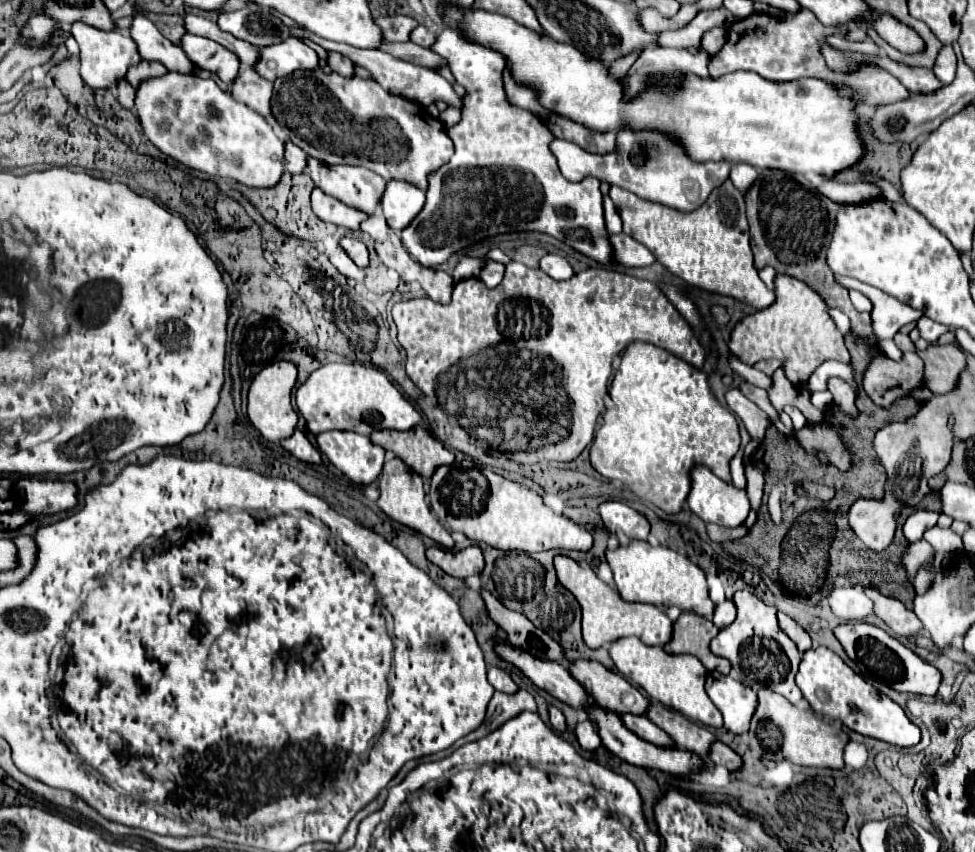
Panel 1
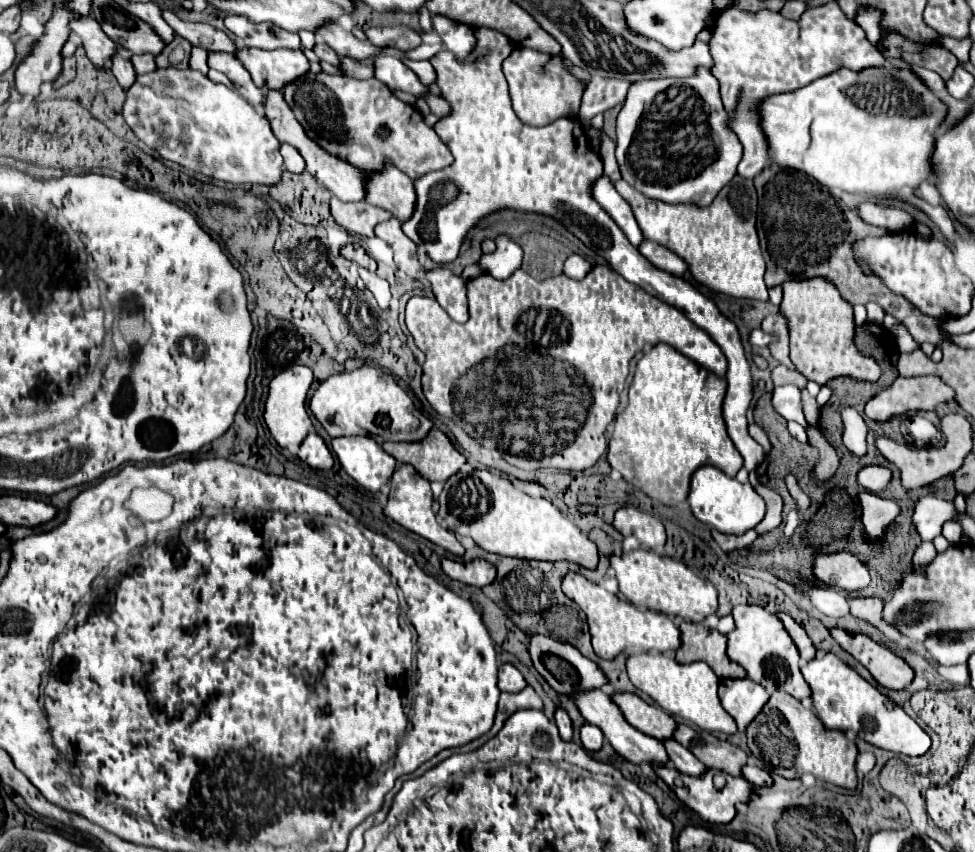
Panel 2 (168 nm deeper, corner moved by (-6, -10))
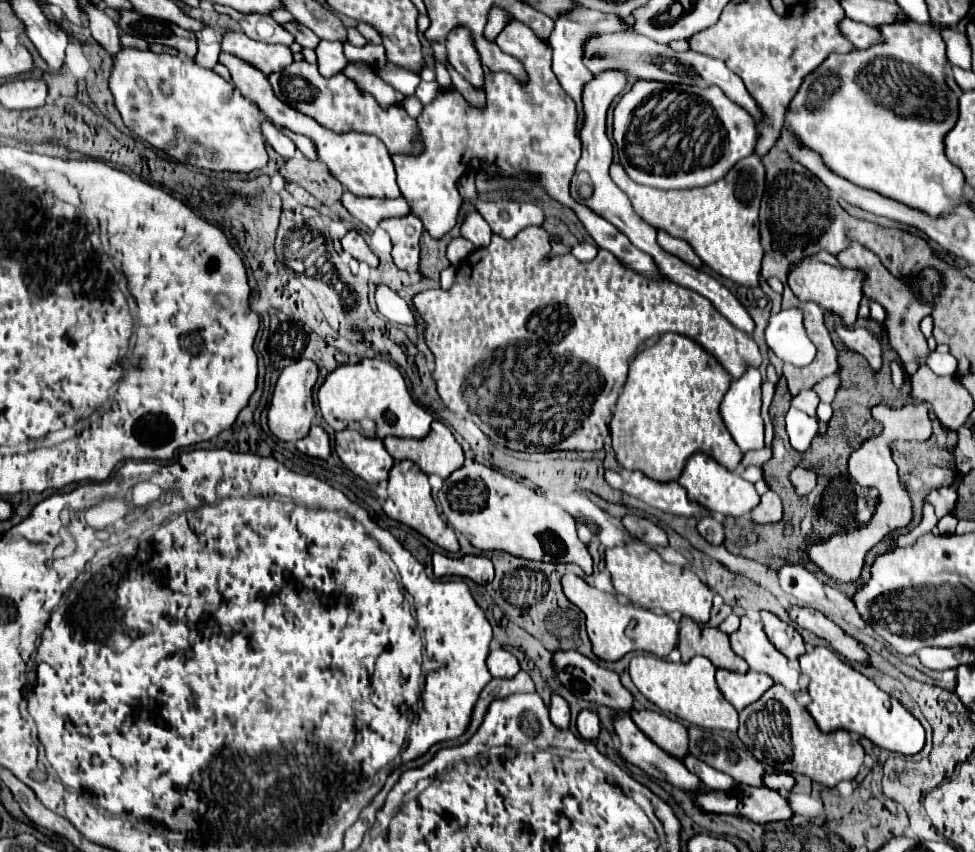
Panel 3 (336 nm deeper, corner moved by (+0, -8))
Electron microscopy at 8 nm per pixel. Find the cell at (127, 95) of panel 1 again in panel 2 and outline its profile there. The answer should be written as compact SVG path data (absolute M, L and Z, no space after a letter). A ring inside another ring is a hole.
M118 50L116 56L112 56L112 74L116 76L116 80L120 82L120 86L126 90L132 86L132 82L136 80L136 72L132 62Z

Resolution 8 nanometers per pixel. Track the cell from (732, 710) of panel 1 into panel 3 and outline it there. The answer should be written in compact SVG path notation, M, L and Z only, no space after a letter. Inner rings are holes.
M718 670L716 672L716 682L724 698L740 712L752 702L756 702L770 686L772 678L760 672L748 670L746 674L730 672L730 670Z

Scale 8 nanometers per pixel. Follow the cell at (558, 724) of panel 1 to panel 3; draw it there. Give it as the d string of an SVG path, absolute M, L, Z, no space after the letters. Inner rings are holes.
M552 694L552 704L550 704L550 720L556 728L560 730L566 730L568 728L568 722L570 722L570 708L568 708L568 702L558 696L558 694Z

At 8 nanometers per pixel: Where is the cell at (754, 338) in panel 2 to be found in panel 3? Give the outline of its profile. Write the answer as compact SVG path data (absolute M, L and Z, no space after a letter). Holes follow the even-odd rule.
M782 310L770 316L764 340L782 362L794 366L808 366L816 356L816 348L804 332L800 310Z

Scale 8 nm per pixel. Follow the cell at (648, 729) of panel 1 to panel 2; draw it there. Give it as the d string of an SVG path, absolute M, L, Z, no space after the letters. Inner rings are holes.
M664 740L664 746L666 746L666 752L670 756L670 764L676 770L680 770L688 776L702 776L708 770L688 748L678 744L676 740Z

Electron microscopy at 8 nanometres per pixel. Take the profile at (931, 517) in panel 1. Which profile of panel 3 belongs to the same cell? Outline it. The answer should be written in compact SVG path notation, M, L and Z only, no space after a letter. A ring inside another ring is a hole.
M936 488L926 496L926 502L934 506L936 516L948 516L954 514L956 508L956 490L954 488Z

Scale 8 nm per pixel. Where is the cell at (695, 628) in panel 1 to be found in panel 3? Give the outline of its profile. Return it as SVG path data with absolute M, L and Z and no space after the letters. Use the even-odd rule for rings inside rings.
M690 618L680 620L678 650L682 654L682 662L688 662L694 656L706 656L716 668L740 674L748 672L746 662L732 652L728 634L720 632L718 628L700 628Z

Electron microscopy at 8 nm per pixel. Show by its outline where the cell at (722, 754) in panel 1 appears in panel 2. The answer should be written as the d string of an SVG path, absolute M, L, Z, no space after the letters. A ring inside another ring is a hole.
M746 764L744 768L742 768L742 774L744 774L744 778L748 780L748 782L752 782L754 786L772 786L772 776L770 776L770 772L766 772L766 770L762 770L762 768L758 768L758 766L754 766L754 764Z

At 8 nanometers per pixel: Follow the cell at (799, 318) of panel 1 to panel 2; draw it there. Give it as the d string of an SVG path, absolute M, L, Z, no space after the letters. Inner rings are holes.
M824 278L784 282L782 314L790 320L790 358L800 374L818 384L826 384L836 376L876 382L881 368L873 357L862 356L852 342L854 314L838 288Z

